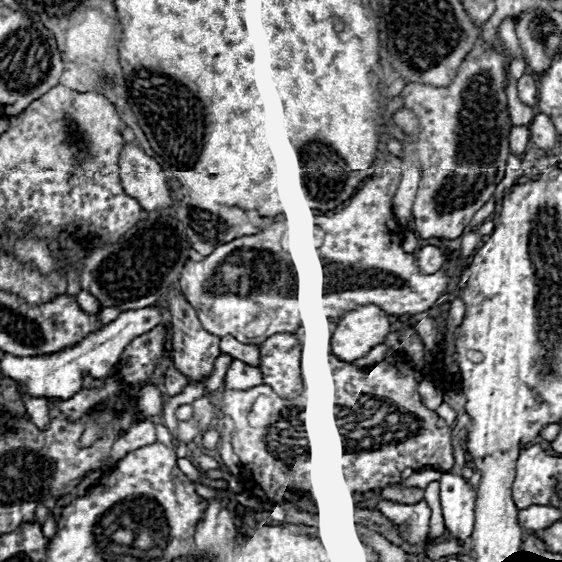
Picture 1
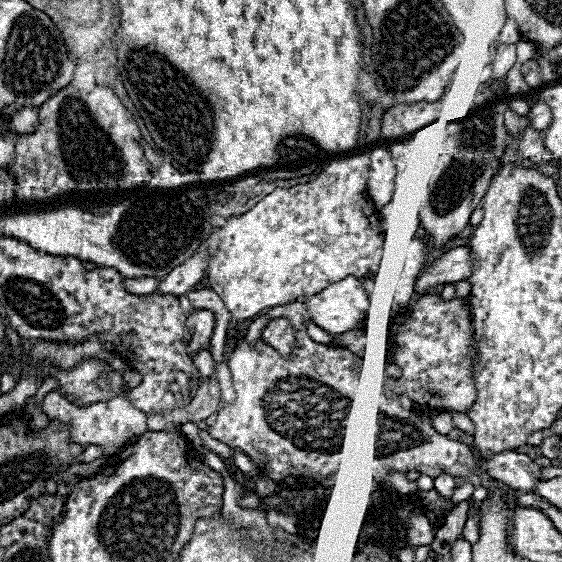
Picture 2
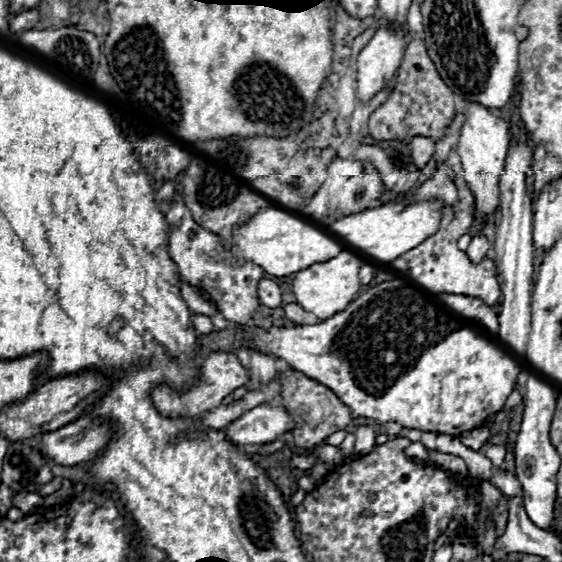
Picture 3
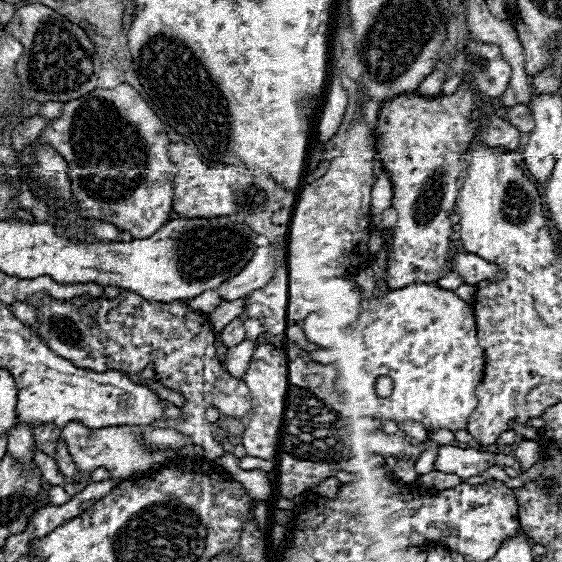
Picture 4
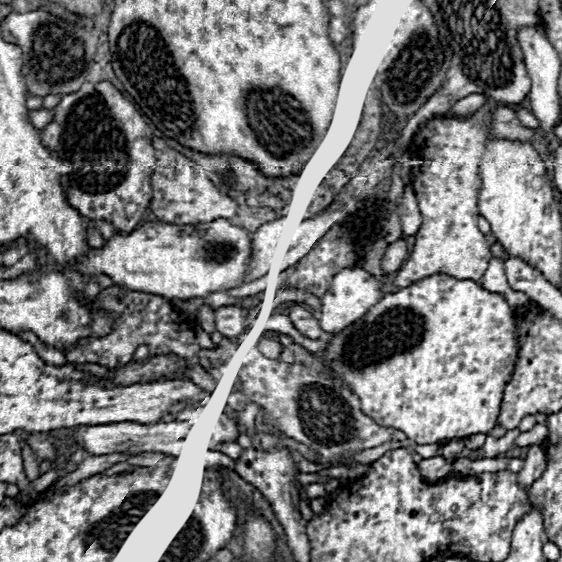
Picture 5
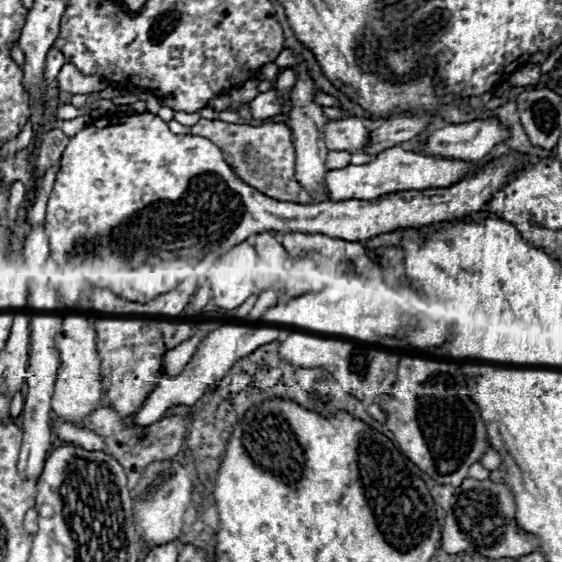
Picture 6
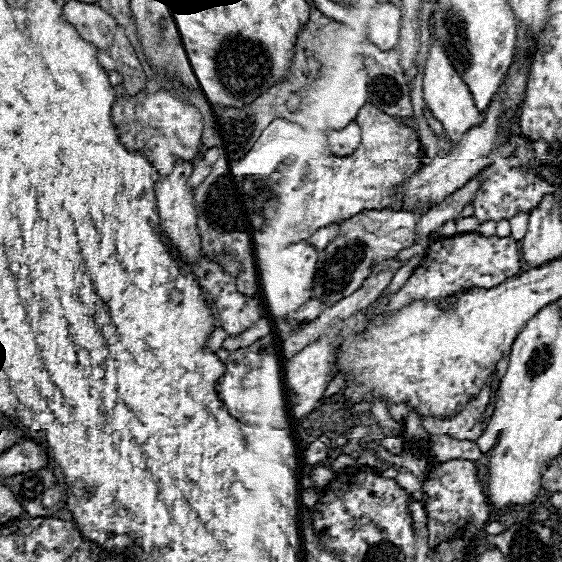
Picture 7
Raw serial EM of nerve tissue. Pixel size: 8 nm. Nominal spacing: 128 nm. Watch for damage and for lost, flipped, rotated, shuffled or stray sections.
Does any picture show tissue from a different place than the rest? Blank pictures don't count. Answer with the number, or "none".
none

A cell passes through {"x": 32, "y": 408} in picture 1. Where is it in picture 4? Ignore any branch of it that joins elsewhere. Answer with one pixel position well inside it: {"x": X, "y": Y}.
{"x": 120, "y": 448}

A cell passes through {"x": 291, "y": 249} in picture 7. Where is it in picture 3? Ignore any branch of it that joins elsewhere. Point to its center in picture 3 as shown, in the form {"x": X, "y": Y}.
{"x": 329, "y": 286}

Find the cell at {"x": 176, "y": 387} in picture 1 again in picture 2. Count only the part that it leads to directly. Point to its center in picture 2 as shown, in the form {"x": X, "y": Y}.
{"x": 201, "y": 323}

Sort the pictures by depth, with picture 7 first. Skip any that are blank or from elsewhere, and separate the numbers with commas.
7, 3, 6, 5, 4, 2, 1

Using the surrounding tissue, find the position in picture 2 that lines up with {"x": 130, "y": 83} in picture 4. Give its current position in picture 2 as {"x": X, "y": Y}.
{"x": 114, "y": 83}

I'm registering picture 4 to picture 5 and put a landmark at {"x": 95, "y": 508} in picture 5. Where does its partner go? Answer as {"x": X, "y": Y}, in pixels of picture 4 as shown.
{"x": 127, "y": 516}

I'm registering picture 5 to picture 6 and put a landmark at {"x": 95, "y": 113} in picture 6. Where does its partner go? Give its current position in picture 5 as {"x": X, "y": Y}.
{"x": 476, "y": 443}

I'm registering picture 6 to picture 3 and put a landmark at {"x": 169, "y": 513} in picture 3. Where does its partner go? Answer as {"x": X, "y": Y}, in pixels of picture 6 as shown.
{"x": 401, "y": 54}

